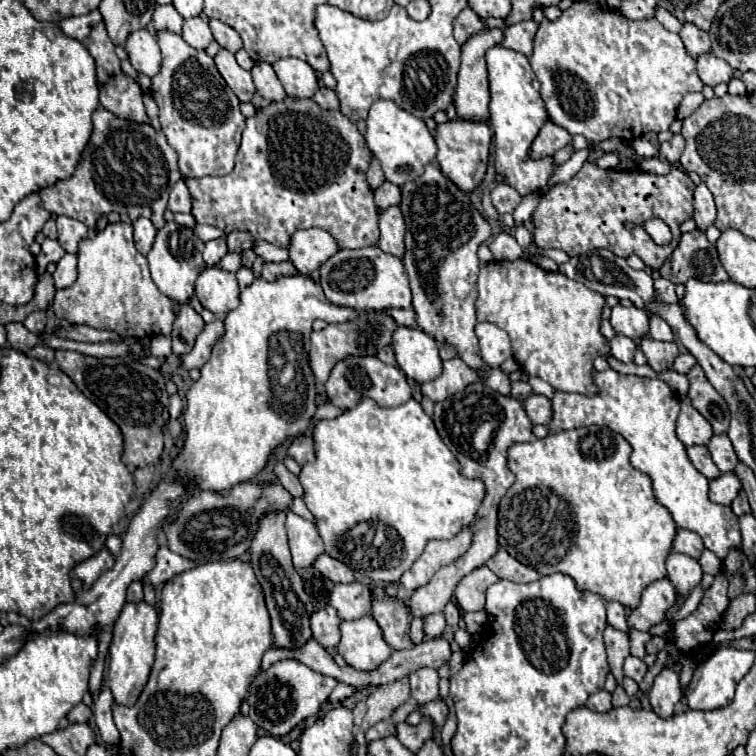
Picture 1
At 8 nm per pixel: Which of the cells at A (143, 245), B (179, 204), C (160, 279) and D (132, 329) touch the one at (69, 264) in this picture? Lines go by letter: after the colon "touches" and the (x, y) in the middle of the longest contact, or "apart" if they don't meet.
A: apart
B: apart
C: apart
D: touches (76, 275)

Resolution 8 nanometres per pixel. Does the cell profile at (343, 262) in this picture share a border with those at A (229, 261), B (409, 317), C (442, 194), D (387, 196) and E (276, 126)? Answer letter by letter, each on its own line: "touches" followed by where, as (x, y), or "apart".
A: apart
B: touches (397, 307)
C: touches (408, 281)
D: apart
E: touches (358, 247)

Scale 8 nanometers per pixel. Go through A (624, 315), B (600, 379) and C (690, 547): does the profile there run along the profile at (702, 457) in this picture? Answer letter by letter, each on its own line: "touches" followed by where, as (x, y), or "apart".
A: apart
B: touches (693, 465)
C: apart

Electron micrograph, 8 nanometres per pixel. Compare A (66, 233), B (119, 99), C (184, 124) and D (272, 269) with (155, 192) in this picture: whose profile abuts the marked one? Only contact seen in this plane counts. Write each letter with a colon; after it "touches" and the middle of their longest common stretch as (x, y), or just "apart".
A: touches (74, 218)
B: touches (122, 117)
C: touches (172, 150)
D: apart

